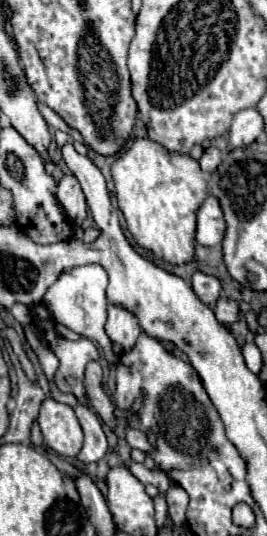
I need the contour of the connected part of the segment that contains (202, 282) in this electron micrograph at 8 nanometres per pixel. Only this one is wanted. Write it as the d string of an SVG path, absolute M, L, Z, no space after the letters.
M196 272L196 274L192 276L192 290L196 292L196 296L198 296L204 304L214 306L216 300L218 300L218 296L220 296L222 286L220 286L218 278L208 276L208 274L202 274L202 272Z

